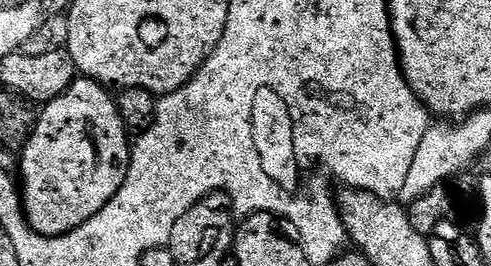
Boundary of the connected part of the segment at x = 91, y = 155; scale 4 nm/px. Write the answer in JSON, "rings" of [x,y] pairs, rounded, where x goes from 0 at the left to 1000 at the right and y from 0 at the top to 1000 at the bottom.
{"rings":[[[159,293],[124,361],[79,410],[73,485],[39,586],[37,677],[45,695],[49,816],[81,887],[124,887],[183,835],[240,729],[269,602],[265,500],[240,429],[230,350],[191,301]]]}

